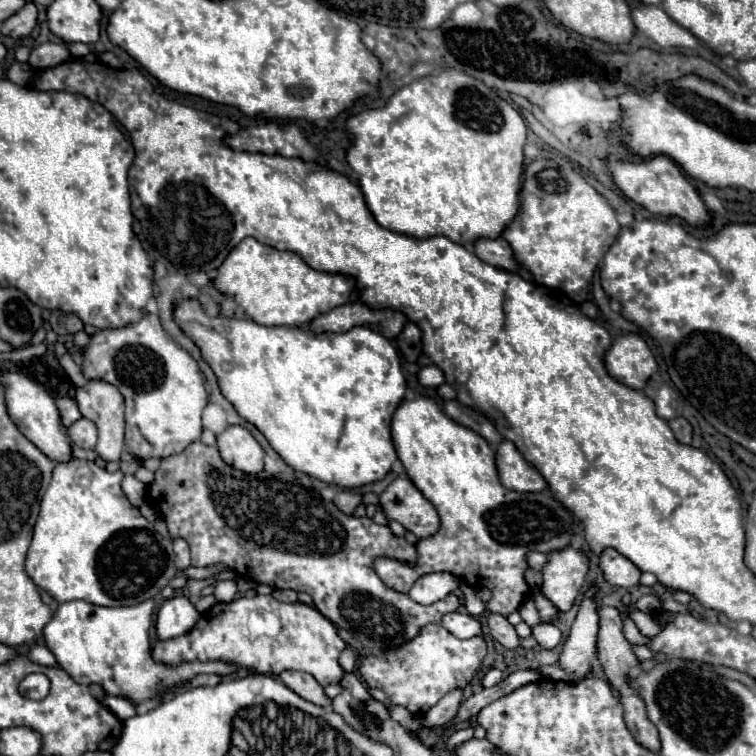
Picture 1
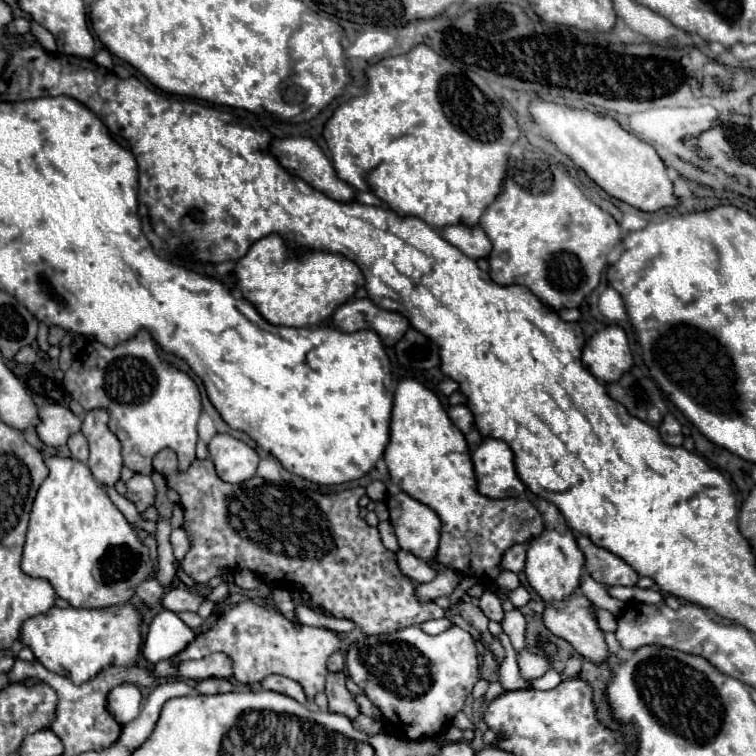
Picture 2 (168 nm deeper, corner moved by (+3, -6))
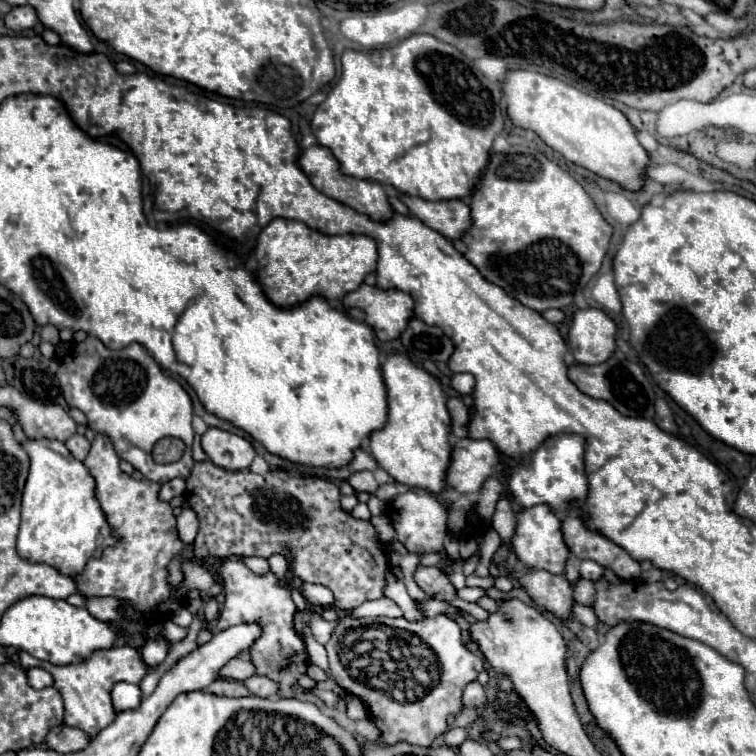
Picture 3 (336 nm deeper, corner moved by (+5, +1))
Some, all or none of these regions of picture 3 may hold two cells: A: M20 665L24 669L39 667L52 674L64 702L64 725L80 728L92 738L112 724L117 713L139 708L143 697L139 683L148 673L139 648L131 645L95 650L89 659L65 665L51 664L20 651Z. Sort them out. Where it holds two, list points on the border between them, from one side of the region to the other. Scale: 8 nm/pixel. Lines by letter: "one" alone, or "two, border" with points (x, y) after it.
A: two, border (138, 684), (122, 680), (112, 687), (110, 697), (112, 707), (116, 713)

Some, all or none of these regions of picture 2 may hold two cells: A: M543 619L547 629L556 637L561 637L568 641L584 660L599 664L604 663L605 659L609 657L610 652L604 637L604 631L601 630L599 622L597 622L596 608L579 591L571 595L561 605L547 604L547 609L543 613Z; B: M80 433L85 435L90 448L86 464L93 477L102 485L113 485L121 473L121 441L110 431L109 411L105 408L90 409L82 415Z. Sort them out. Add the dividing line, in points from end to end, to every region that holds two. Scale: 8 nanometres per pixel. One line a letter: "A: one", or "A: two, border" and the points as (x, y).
A: one
B: one

